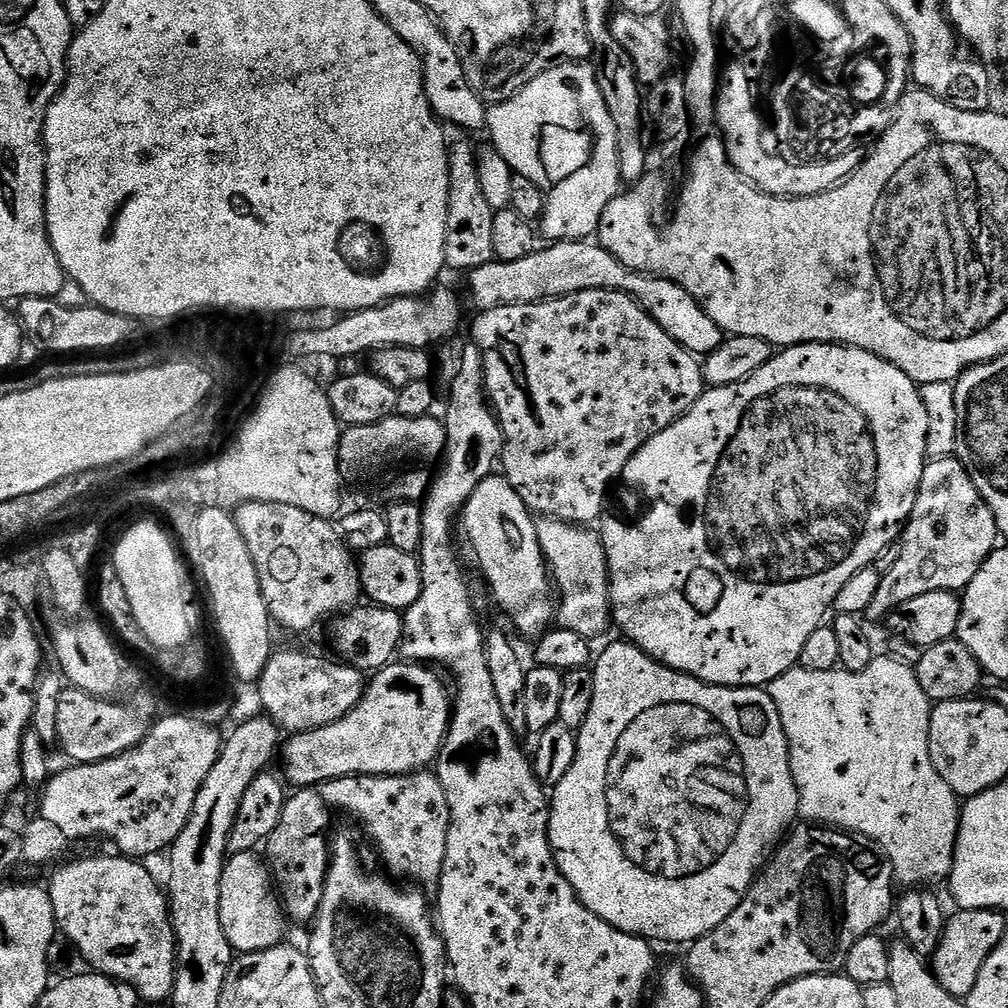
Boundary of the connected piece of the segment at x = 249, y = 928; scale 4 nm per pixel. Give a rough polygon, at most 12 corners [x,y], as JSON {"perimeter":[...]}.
{"perimeter":[[231,855],[219,921],[238,954],[284,939],[286,914],[267,863]]}

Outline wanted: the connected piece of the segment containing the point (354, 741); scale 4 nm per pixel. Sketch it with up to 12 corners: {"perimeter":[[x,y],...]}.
{"perimeter":[[420,662],[283,741],[283,779],[406,776],[439,757],[450,688]]}

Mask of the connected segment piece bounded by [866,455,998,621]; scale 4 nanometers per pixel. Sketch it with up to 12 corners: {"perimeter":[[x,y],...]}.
{"perimeter":[[955,455],[924,465],[867,619],[963,593],[994,514]]}

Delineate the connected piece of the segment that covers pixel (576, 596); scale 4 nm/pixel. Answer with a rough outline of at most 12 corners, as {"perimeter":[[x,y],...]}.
{"perimeter":[[537,523],[558,624],[590,642],[612,624],[600,533]]}

